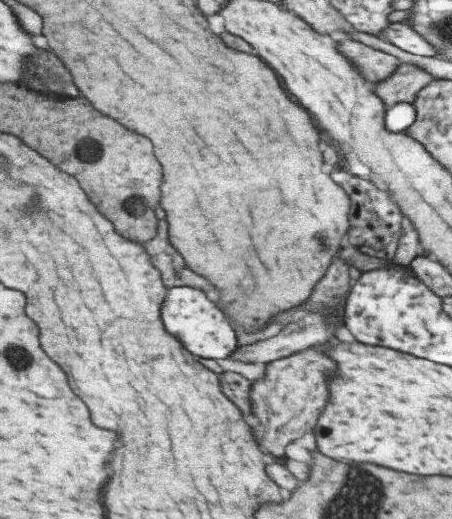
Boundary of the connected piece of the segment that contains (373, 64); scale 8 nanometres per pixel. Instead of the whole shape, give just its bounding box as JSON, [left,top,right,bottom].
[343,39,398,83]

